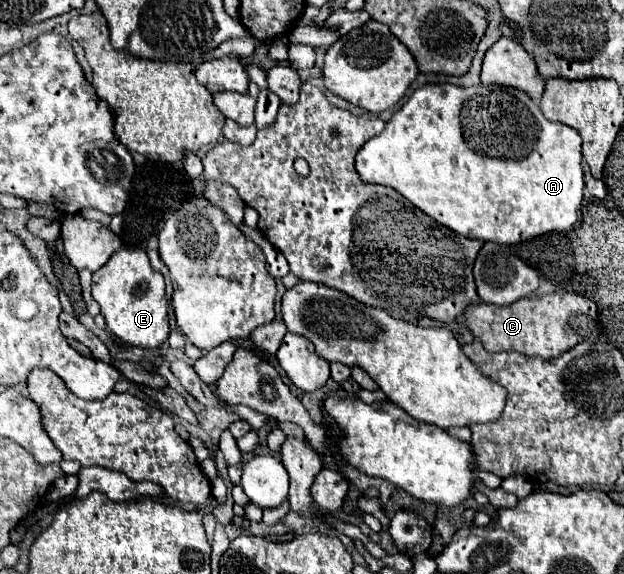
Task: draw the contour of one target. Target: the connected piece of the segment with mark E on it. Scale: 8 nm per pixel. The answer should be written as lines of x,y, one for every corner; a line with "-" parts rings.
121,248
105,266
93,272
93,298
105,316
107,330
125,344
139,348
157,348
169,338
169,312
165,282
155,272
143,248

